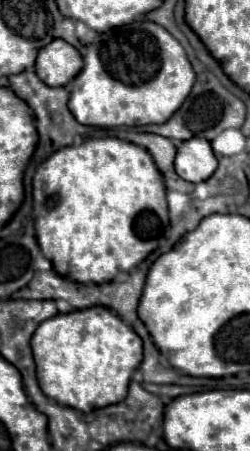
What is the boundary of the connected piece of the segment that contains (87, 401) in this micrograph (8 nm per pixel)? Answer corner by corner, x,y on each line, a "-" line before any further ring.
88,307
88,309
76,309
76,311
70,311
70,313
58,313
46,321
42,321
38,325
38,329
34,331
32,339
30,339
30,349
32,349
32,355
34,355
34,363
36,363
36,377
38,377
38,385
42,389
42,393
50,399
54,399
56,403
60,405
66,405
66,407
72,407
72,409
78,409
78,411
84,411
84,413
90,413
90,409
100,409
100,407
106,407
106,405
114,405
114,403
120,403
126,393
128,393
128,383
130,383
130,377
132,373
138,369
140,361
142,361
142,339
114,313
110,311
108,307

